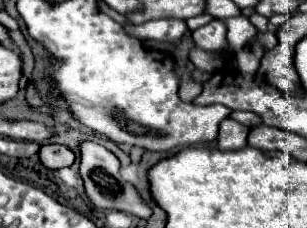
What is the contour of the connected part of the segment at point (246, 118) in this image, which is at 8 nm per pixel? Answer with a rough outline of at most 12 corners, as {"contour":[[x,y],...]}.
{"contour":[[231,112],[229,118],[251,128],[261,120],[251,112]]}

